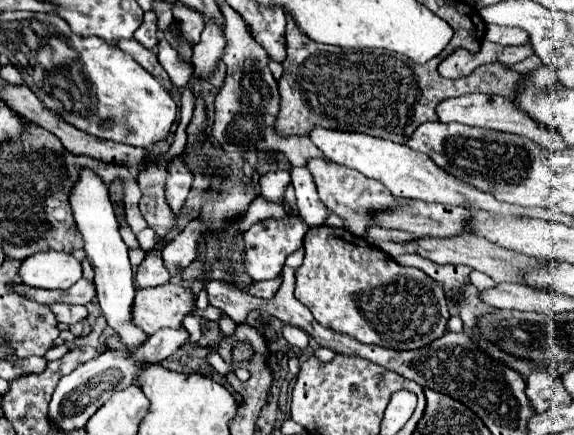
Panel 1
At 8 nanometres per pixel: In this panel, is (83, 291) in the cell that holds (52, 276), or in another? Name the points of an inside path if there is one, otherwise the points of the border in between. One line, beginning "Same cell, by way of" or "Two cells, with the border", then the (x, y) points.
Two cells, with the border (21, 283), (37, 289), (67, 290), (83, 278)

